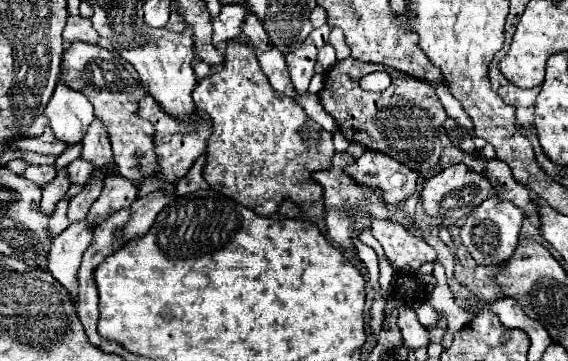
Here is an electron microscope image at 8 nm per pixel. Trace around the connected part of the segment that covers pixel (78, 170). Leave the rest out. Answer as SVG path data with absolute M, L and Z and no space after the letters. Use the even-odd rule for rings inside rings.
M76 158L70 166L68 166L68 174L70 174L70 180L72 182L78 182L78 184L84 184L86 182L86 176L94 170L94 166L84 160L84 158Z

